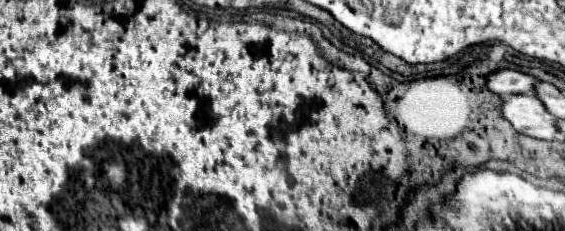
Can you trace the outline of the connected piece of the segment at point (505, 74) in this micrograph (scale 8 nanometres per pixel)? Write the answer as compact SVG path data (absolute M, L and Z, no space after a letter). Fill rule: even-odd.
M495 70L485 76L485 86L497 96L511 96L513 92L533 94L533 84L537 78L517 72L517 70Z

